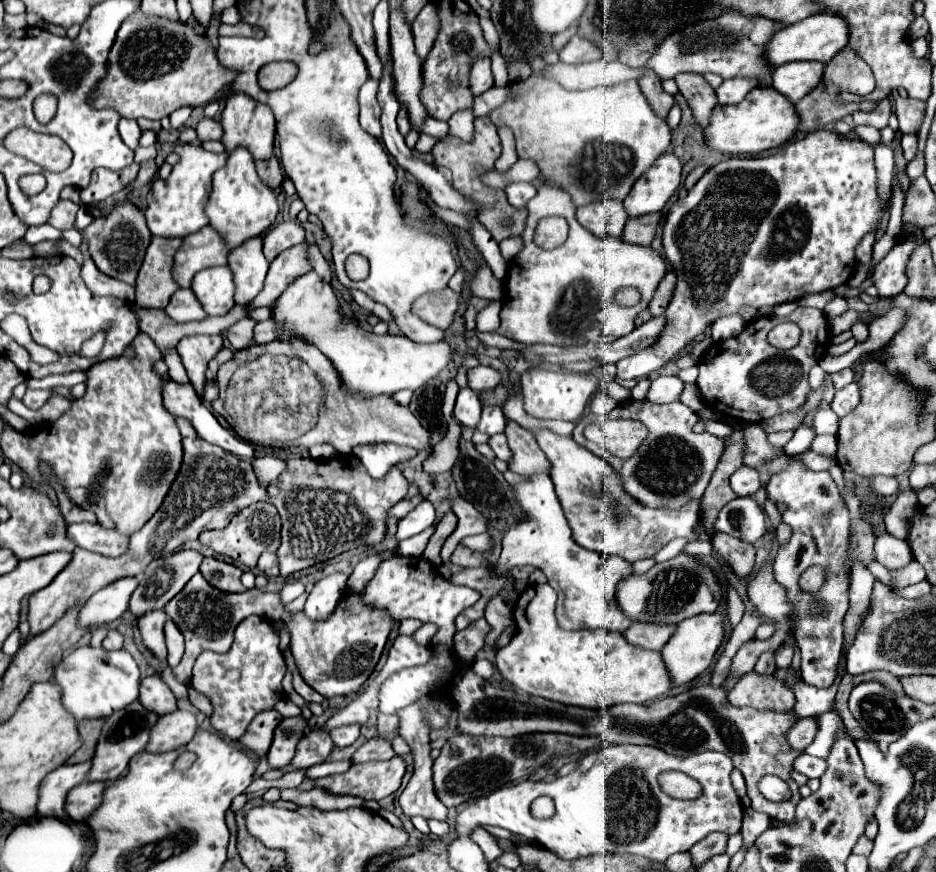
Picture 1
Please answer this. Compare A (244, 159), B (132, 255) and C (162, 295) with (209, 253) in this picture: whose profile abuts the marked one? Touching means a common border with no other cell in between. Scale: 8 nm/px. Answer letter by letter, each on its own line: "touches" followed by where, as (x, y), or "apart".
A: touches (220, 236)
B: apart
C: touches (173, 264)

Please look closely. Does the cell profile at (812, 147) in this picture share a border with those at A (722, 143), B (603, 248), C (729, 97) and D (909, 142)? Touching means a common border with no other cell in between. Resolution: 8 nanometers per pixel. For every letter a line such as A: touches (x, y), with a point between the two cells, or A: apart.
A: touches (761, 153)
B: touches (666, 261)
C: apart
D: apart

